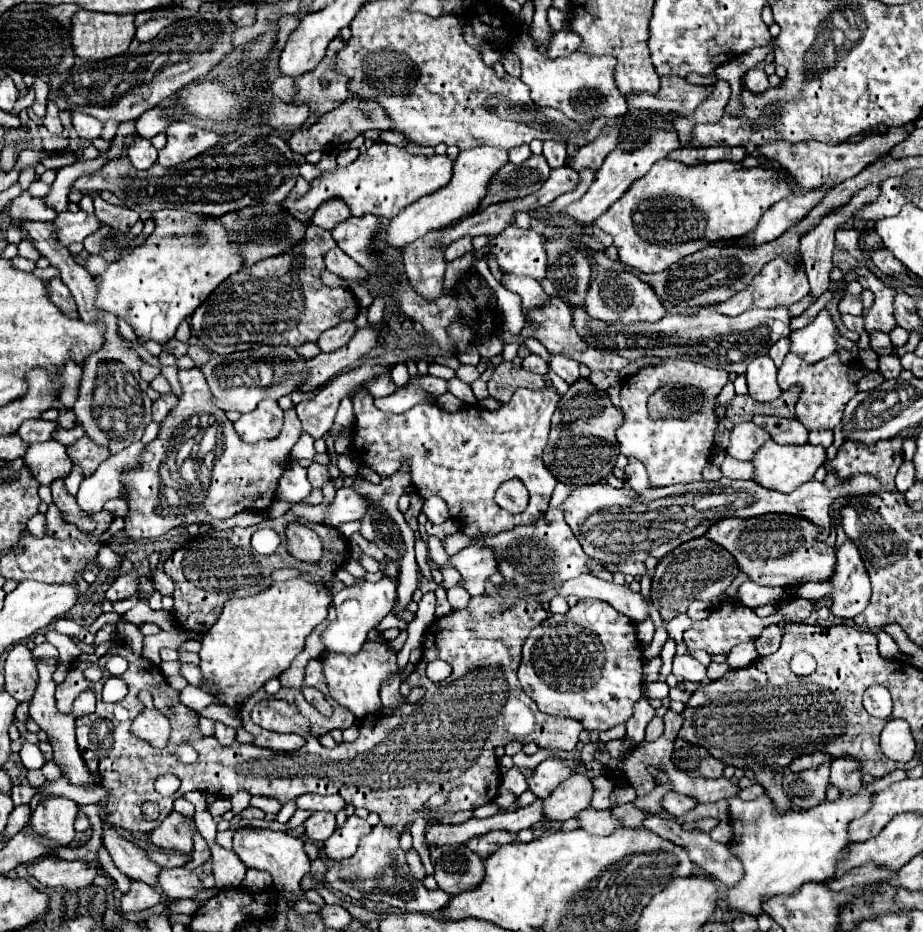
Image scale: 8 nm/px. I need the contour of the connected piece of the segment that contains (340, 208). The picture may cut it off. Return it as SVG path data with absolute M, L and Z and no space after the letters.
M329 199L327 203L323 203L317 211L315 211L315 217L311 223L323 227L323 229L333 229L337 227L337 223L349 219L351 213L349 213L349 207L339 201L339 199Z

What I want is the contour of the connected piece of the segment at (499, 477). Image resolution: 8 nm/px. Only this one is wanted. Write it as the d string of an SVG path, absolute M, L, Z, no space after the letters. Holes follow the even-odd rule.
M361 389L353 395L355 445L359 447L361 461L369 465L381 479L387 479L393 473L397 473L397 469L401 467L401 461L409 459L411 479L417 493L423 499L429 495L441 497L449 505L453 519L457 519L459 523L479 523L481 537L485 537L489 533L509 531L517 525L535 523L539 517L545 515L551 493L557 485L557 479L541 463L541 453L547 445L551 415L557 403L559 403L559 393L551 389L543 389L543 391L517 389L511 401L501 405L497 411L467 407L455 413L447 413L435 401L423 401L401 415L393 415L393 413L379 411L374 405L374 397L366 389ZM509 479L523 481L529 491L529 505L523 513L517 513L517 515L499 509L499 505L493 499L495 491Z

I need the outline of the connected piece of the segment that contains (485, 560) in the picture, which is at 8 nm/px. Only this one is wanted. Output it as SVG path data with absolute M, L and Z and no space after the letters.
M479 541L477 545L465 547L459 553L451 555L449 565L461 573L471 597L483 595L487 577L497 571L497 561L495 561L493 549L485 547L483 541Z

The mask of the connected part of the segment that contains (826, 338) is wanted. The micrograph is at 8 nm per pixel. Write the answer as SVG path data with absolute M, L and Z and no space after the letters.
M823 309L807 327L793 331L791 353L805 359L805 363L817 363L835 353L835 321L827 309Z

